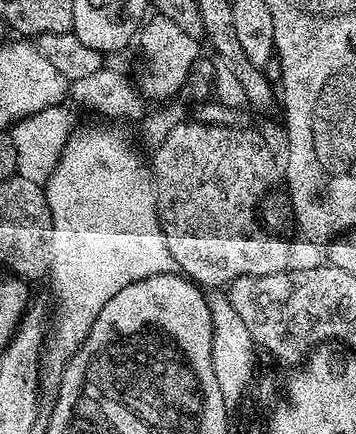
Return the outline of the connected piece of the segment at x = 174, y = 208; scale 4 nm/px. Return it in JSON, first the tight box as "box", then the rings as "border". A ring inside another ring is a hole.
{"box":[150,121,289,289],"border":[[[181,121],[174,125],[174,129],[170,129],[166,133],[166,137],[155,144],[156,151],[150,155],[150,166],[152,169],[152,184],[156,190],[156,212],[160,218],[162,225],[162,233],[166,237],[166,245],[170,245],[170,257],[174,257],[177,268],[187,278],[194,283],[209,289],[208,287],[225,288],[229,282],[238,277],[246,277],[247,275],[269,275],[270,273],[282,273],[289,270],[288,263],[288,243],[284,239],[275,239],[272,235],[267,235],[264,231],[256,228],[256,219],[258,223],[258,208],[261,206],[260,198],[271,189],[276,183],[276,175],[278,179],[278,159],[272,156],[272,151],[268,148],[268,143],[256,131],[247,131],[244,125],[235,127],[209,127],[206,123],[199,121]]]}

